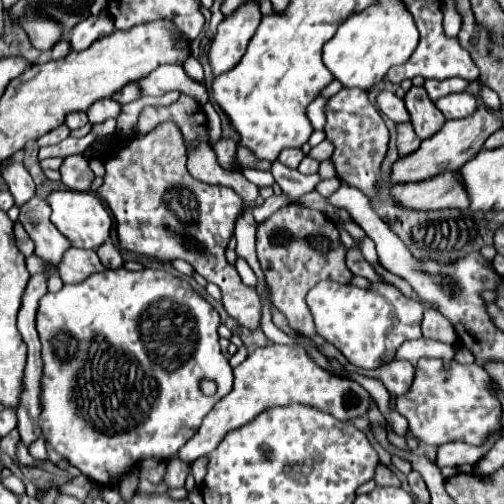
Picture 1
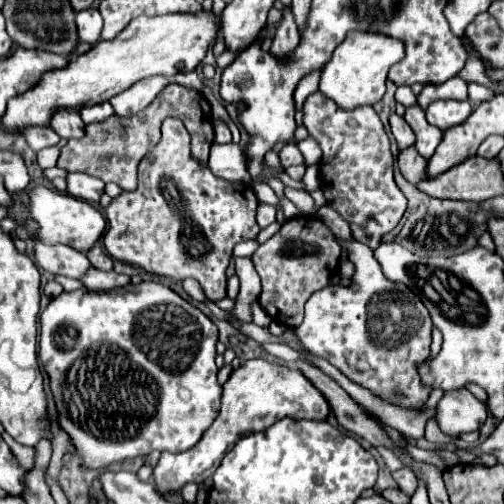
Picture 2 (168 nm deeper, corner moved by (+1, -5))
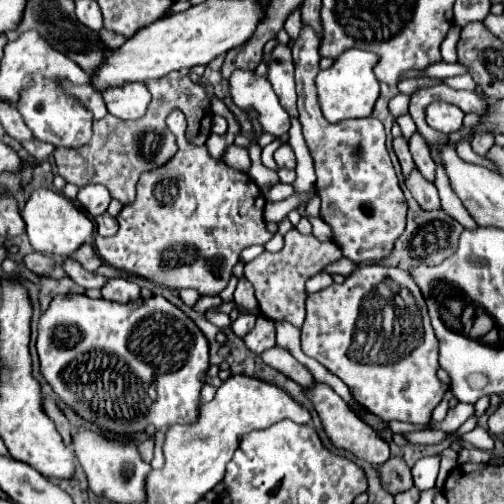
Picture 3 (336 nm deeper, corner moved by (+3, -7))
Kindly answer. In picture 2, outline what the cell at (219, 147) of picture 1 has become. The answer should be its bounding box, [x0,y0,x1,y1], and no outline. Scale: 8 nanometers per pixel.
[214,122,232,144]

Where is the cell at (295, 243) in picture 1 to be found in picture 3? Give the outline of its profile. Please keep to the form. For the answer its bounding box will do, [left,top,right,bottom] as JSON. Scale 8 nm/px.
[244,228,340,326]

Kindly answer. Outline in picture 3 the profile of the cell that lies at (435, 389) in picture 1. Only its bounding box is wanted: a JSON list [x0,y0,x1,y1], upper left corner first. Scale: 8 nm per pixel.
[438,402,474,432]

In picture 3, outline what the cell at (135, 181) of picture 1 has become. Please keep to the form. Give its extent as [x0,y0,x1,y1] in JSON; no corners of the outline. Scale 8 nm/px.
[96,110,272,296]

